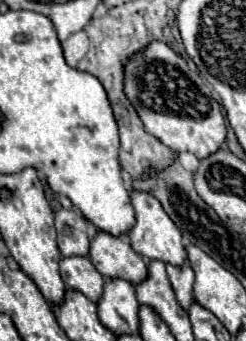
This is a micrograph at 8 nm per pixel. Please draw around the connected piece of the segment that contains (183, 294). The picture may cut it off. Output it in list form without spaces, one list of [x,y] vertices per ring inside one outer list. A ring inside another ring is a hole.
[[[167,265],[167,275],[179,305],[187,311],[193,305],[193,269],[189,265],[183,265],[183,267]]]

